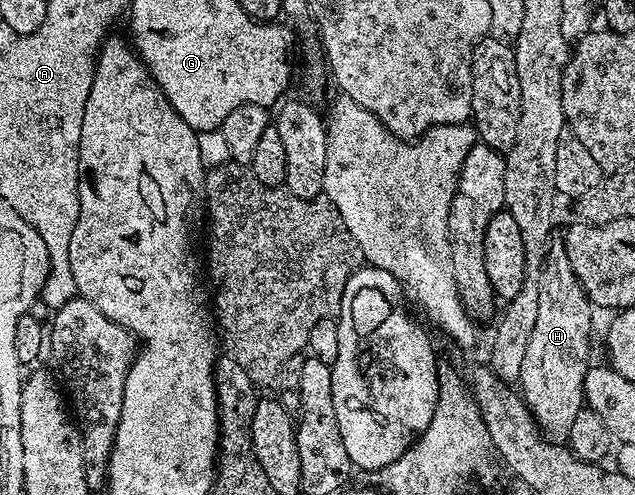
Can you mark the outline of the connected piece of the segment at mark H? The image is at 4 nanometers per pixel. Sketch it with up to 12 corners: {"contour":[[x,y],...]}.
{"contour":[[558,261],[518,377],[549,435],[568,434],[591,368],[589,296]]}

